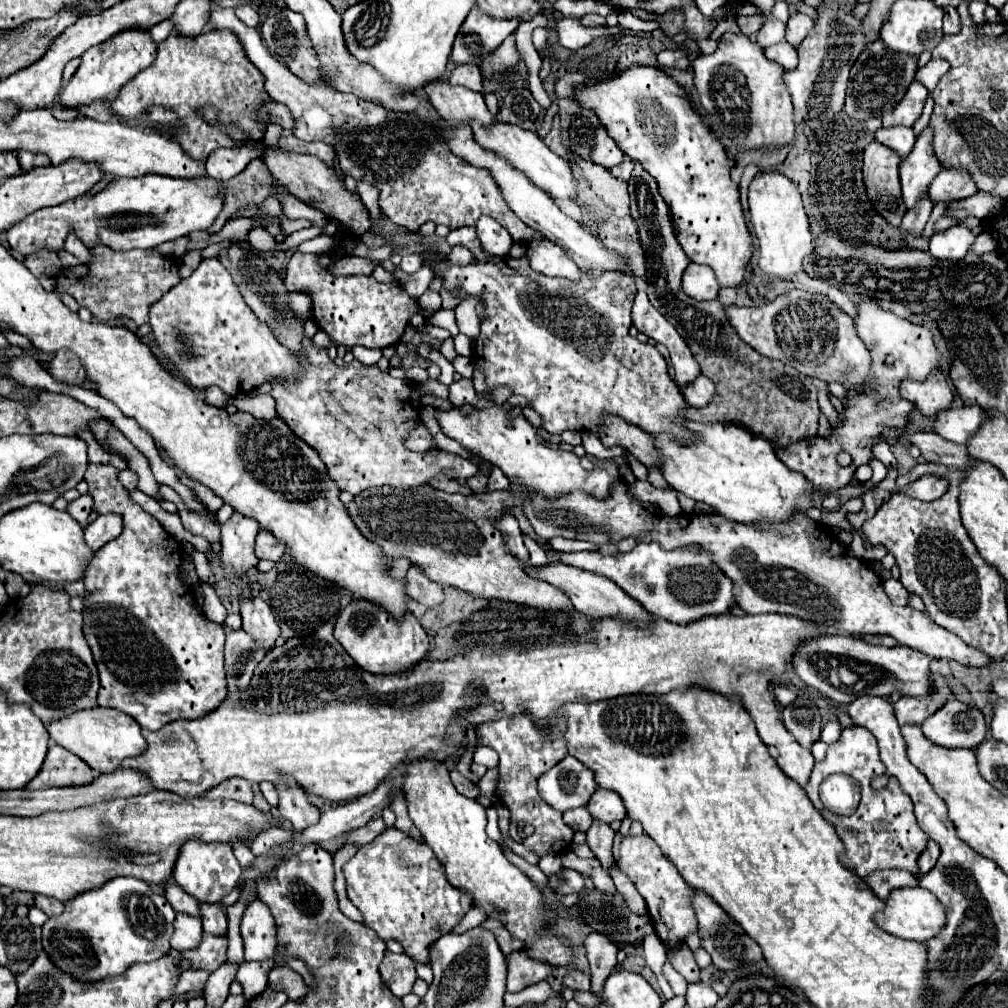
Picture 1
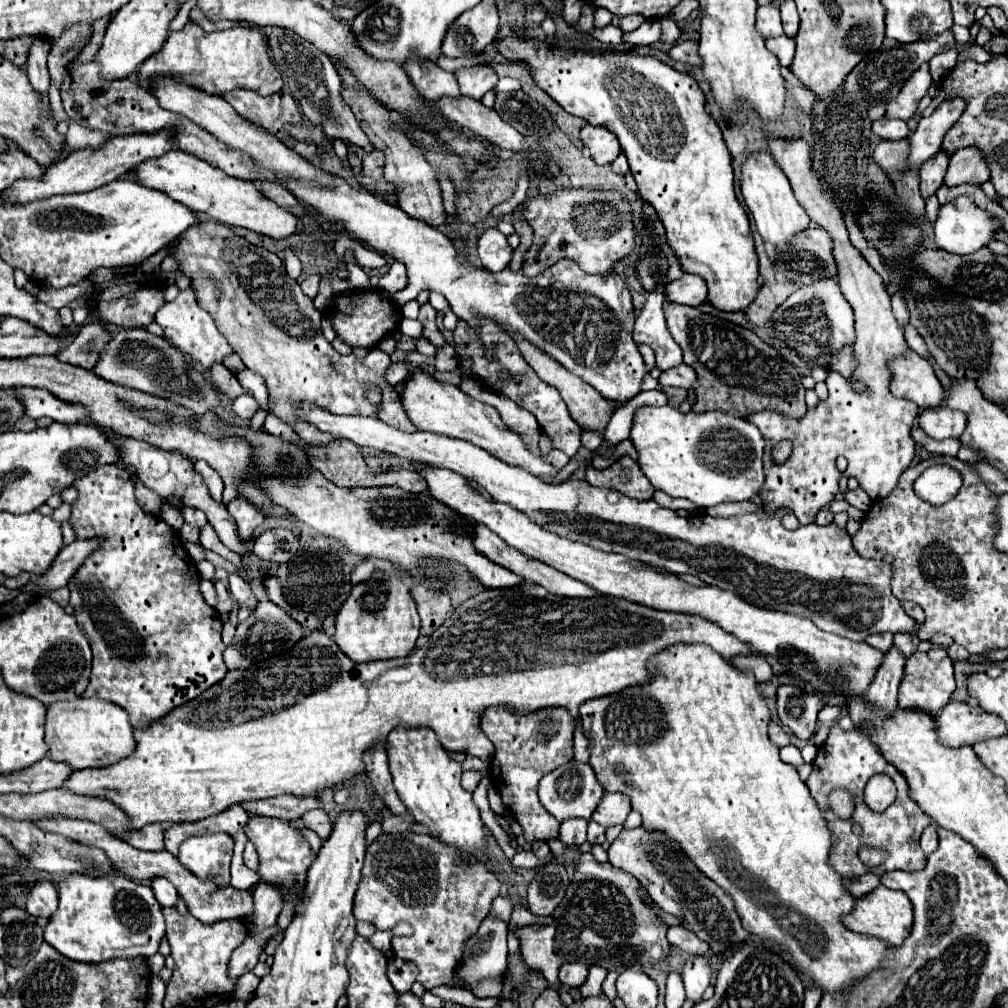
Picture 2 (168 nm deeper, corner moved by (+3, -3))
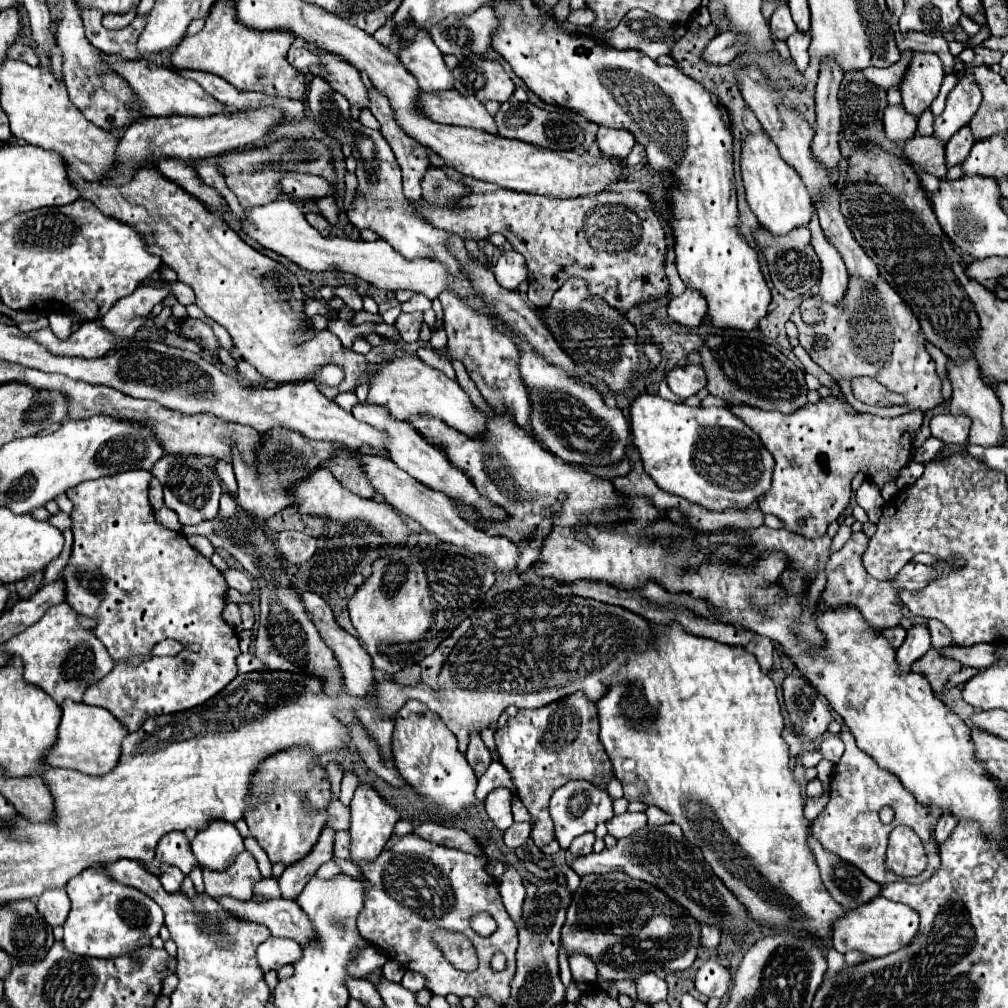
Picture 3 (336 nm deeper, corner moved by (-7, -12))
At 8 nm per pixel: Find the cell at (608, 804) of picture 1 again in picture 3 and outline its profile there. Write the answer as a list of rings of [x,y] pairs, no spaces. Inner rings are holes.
[[[624,812],[608,820],[606,826],[608,826],[608,834],[612,834],[614,838],[626,838],[646,826],[646,814],[644,812]]]

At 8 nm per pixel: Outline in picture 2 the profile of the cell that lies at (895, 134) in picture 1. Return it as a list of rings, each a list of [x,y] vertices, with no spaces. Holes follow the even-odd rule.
[[[882,117],[882,119],[872,123],[872,131],[876,135],[880,135],[882,139],[888,139],[888,141],[896,141],[896,139],[906,139],[908,137],[906,121],[900,121],[900,119]]]

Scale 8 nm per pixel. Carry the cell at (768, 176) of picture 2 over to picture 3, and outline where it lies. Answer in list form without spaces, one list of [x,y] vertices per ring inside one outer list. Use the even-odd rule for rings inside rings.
[[[750,134],[744,138],[742,146],[742,180],[746,188],[746,200],[750,210],[756,214],[762,228],[772,232],[774,236],[788,234],[794,228],[808,226],[812,220],[812,202],[800,180],[800,176],[792,170],[792,166],[784,164],[782,156],[774,142],[764,134]]]

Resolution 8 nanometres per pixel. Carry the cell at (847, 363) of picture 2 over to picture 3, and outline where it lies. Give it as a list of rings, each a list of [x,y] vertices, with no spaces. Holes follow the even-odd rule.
[[[850,278],[848,286],[848,296],[846,296],[846,306],[830,306],[818,300],[818,296],[808,298],[790,318],[798,330],[800,330],[800,346],[806,348],[812,356],[812,360],[824,368],[832,378],[838,382],[840,390],[844,392],[848,403],[860,412],[878,415],[880,417],[894,418],[904,414],[906,408],[918,408],[922,412],[936,408],[938,404],[944,402],[942,398],[942,386],[940,378],[934,368],[934,360],[924,348],[924,336],[920,332],[920,324],[912,310],[900,300],[900,296],[892,290],[888,282],[880,278],[880,282],[870,288],[862,284],[860,280]],[[818,308],[822,310],[824,322],[818,324],[806,324],[802,320],[802,312]],[[820,334],[824,336],[824,348],[816,344],[814,336]],[[858,376],[870,376],[884,384],[890,392],[902,394],[906,398],[908,406],[880,407],[862,403],[850,392],[850,382],[852,378]]]

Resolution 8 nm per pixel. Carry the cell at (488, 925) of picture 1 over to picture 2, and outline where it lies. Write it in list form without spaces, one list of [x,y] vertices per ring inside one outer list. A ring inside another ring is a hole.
[[[592,853],[580,855],[566,895],[554,909],[552,917],[554,921],[550,925],[528,925],[516,931],[528,967],[540,973],[550,985],[558,983],[558,969],[564,961],[578,961],[588,967],[600,965],[606,971],[622,973],[628,967],[642,969],[644,963],[660,963],[670,953],[670,943],[666,939],[668,925],[644,903],[638,879],[618,867],[612,867],[610,863],[598,863]]]

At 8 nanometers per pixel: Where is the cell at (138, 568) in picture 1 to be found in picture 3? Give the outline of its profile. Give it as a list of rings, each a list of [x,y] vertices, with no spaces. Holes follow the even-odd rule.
[[[128,470],[128,472],[120,472],[116,476],[104,476],[100,480],[90,480],[90,482],[84,482],[84,484],[78,484],[76,488],[68,490],[68,498],[74,502],[74,510],[72,510],[72,532],[74,532],[74,548],[72,548],[72,556],[66,564],[66,568],[62,570],[62,578],[66,582],[66,602],[78,612],[78,614],[84,614],[88,618],[94,618],[96,620],[96,626],[94,626],[94,636],[98,636],[98,640],[106,646],[108,654],[112,656],[114,660],[114,668],[102,678],[98,680],[96,684],[92,684],[86,694],[84,694],[84,702],[90,704],[90,706],[102,706],[106,710],[110,710],[122,724],[128,726],[130,732],[136,732],[146,718],[152,718],[152,716],[158,716],[158,714],[172,714],[172,712],[180,712],[180,710],[188,710],[188,708],[194,708],[202,702],[206,702],[208,698],[212,698],[214,694],[218,694],[224,686],[228,686],[234,676],[238,674],[236,670],[236,656],[240,654],[240,648],[238,648],[238,636],[236,636],[236,630],[232,626],[228,626],[222,618],[220,618],[220,612],[224,608],[224,594],[226,594],[226,580],[224,576],[212,566],[212,562],[204,556],[200,556],[186,540],[186,536],[182,532],[172,532],[164,526],[160,526],[156,520],[154,520],[154,510],[148,502],[148,484],[150,484],[150,478],[152,474],[148,470]],[[166,638],[172,638],[172,640],[178,640],[184,650],[176,656],[150,656],[152,654],[152,648],[156,642],[160,640],[166,640]],[[188,644],[198,644],[200,650],[198,652],[192,652],[190,648],[186,648]],[[130,656],[150,656],[148,660],[140,662],[138,666],[132,666],[128,662]],[[190,662],[192,668],[186,670],[184,664]]]

